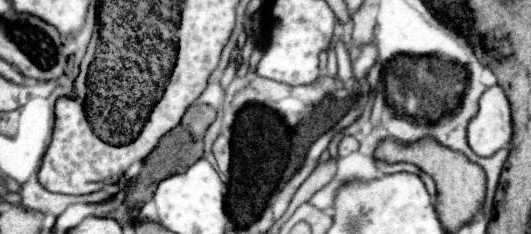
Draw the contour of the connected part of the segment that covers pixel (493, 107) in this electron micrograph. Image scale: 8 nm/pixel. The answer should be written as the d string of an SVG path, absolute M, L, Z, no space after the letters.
M500 86L488 88L480 98L480 110L468 124L468 144L478 156L492 156L510 144L510 104Z

